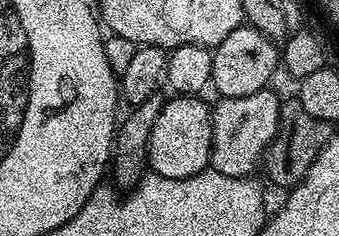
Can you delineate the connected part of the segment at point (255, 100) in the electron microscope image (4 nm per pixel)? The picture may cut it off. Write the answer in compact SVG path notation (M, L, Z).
M265 89L258 93L250 93L250 97L221 98L217 107L211 108L212 112L212 158L211 170L222 173L226 177L248 177L253 174L252 170L261 166L264 152L272 144L276 136L276 130L280 127L281 96L278 97L272 89Z

